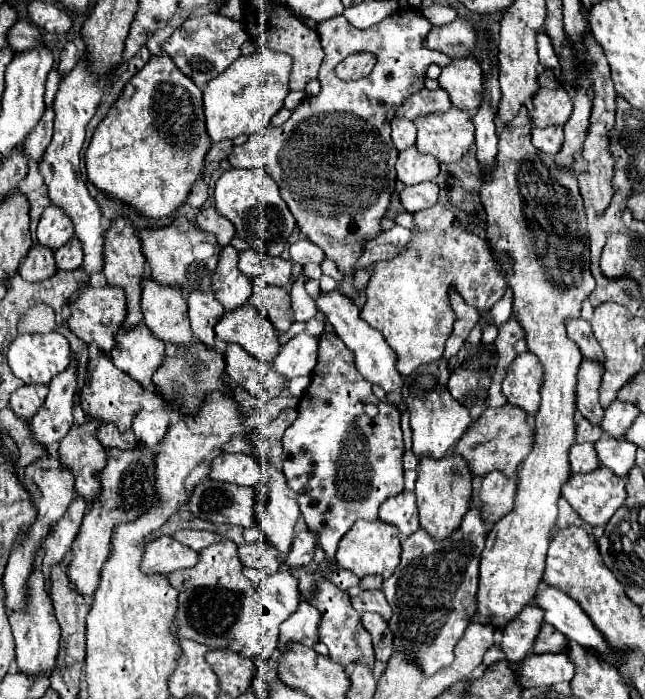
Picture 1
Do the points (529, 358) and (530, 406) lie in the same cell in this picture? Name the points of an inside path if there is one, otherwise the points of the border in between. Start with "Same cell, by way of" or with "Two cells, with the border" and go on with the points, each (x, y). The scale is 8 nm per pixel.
Same cell, by way of (519, 385)

